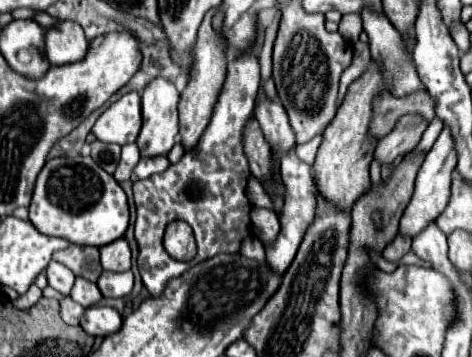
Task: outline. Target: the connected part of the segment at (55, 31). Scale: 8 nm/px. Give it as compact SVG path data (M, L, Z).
M61 20L45 28L45 54L53 66L81 60L89 48L83 28L73 20Z

